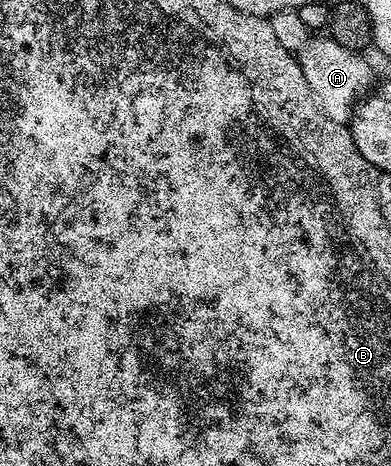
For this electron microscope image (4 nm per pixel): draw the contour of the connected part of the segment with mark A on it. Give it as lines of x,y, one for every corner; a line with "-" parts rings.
322,34
307,40
306,44
296,52
296,55
298,65
302,67
304,82
308,82
308,90
320,106
320,110
338,124
346,124
354,115
360,98
365,97
375,83
374,72
370,69
369,62
365,60
365,55
348,50
344,46
340,46
340,42

